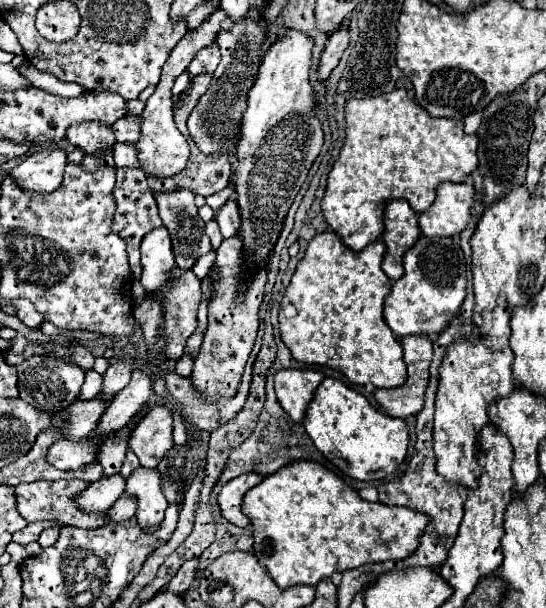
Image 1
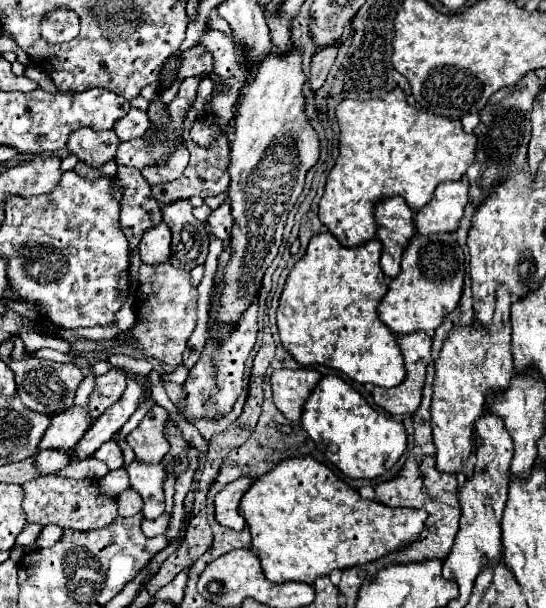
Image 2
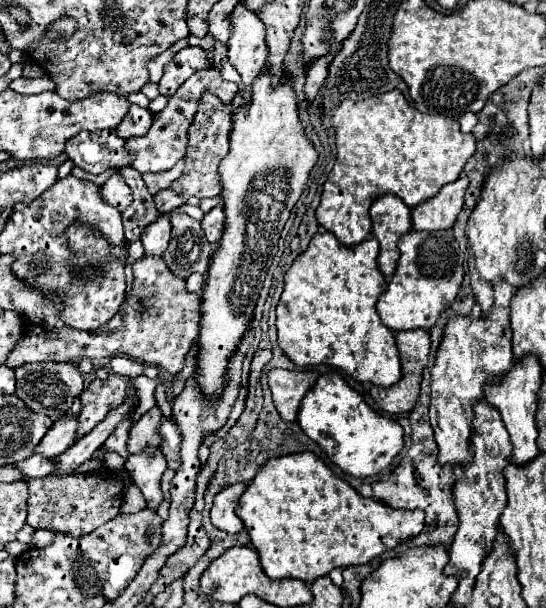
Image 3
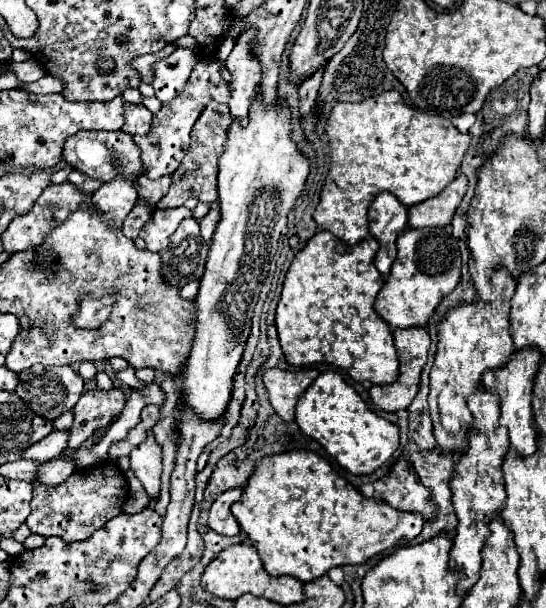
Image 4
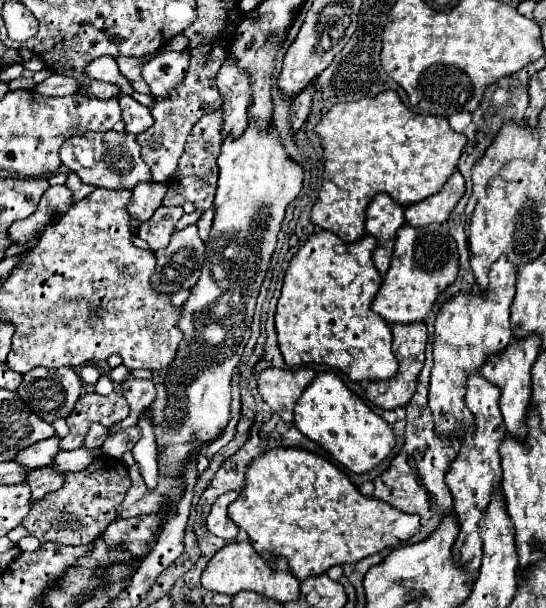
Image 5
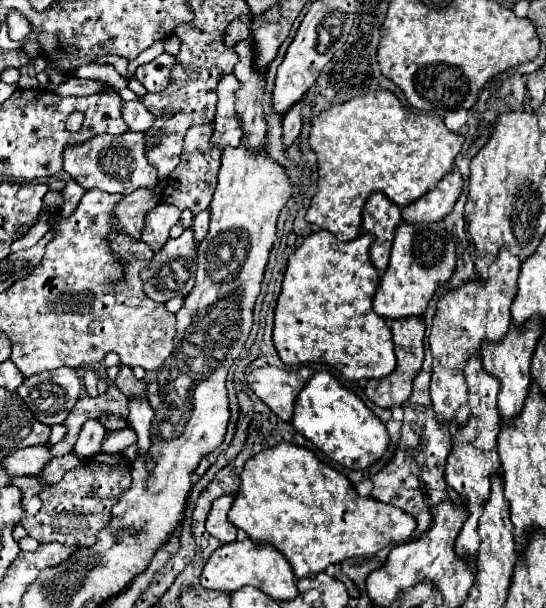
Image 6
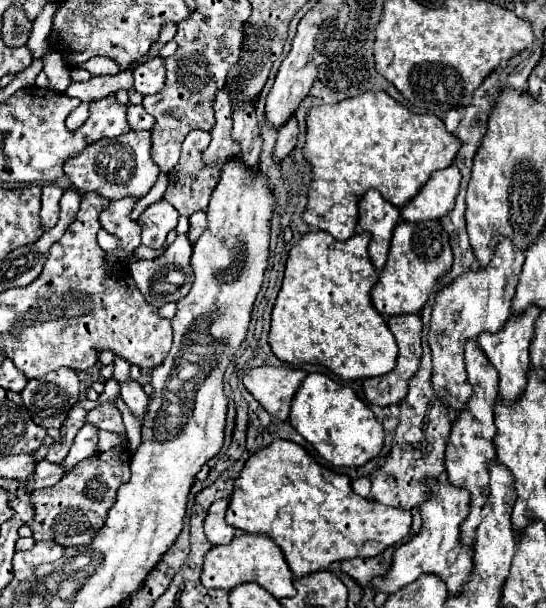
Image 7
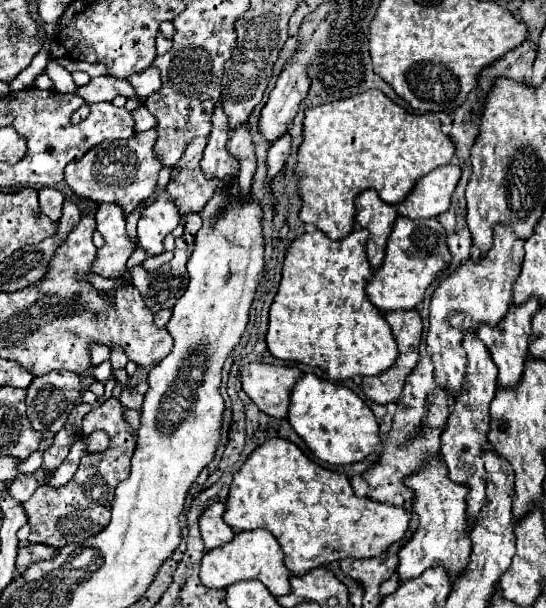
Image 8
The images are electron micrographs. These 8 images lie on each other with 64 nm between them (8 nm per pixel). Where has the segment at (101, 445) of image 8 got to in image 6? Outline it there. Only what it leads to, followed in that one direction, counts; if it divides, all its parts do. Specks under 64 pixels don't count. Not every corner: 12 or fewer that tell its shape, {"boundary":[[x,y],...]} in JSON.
{"boundary":[[132,428],[112,430],[106,434],[102,450],[120,454],[136,444]]}

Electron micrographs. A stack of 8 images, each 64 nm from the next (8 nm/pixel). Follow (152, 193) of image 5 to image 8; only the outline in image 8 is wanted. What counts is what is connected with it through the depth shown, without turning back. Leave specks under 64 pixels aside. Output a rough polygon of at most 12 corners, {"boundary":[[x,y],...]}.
{"boundary":[[100,204],[92,272],[120,278],[136,246],[120,204]]}

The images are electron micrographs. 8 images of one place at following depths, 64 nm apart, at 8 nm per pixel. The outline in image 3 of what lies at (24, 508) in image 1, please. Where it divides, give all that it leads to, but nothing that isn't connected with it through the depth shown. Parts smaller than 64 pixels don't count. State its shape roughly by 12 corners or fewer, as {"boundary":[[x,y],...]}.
{"boundary":[[112,472],[28,480],[28,524],[84,536],[120,514]]}

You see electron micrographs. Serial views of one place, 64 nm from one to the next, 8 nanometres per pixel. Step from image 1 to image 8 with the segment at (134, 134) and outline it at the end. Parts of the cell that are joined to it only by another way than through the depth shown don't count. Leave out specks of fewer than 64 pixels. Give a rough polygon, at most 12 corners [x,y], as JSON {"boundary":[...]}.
{"boundary":[[144,106],[132,110],[138,132],[156,126],[154,118]]}

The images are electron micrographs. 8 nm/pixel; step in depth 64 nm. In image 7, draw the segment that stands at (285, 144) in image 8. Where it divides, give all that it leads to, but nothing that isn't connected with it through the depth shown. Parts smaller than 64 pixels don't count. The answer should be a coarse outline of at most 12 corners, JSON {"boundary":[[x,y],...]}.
{"boundary":[[290,116],[278,130],[274,156],[282,160],[296,144],[298,120]]}

